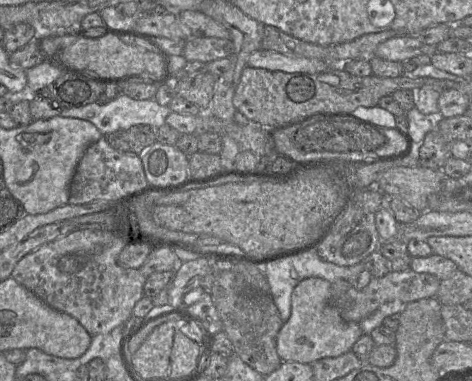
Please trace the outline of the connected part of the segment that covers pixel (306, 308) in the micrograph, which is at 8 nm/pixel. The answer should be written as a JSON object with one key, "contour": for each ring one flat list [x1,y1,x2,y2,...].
{"contour":[[310,277,299,282,291,295,291,316,277,336,277,353,282,362,313,364,322,358,337,357,351,351,363,335,359,323,344,320,331,304,332,283]]}

